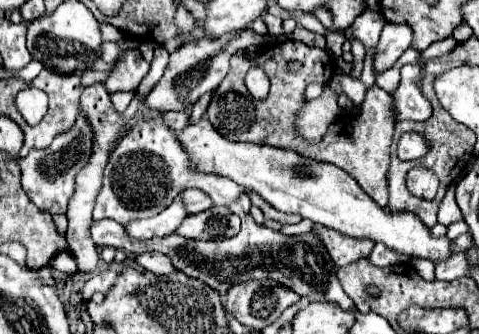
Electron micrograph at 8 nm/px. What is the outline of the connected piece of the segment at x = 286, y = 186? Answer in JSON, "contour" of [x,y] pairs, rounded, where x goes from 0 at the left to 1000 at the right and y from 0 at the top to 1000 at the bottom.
{"contour":[[[420,356],[382,392],[365,392],[365,410],[395,464],[395,506],[478,530],[495,554],[545,584],[587,638],[620,638],[633,656],[649,656],[724,710],[795,722],[812,746],[829,746],[854,769],[896,775],[904,787],[929,781],[942,763],[942,722],[933,710],[900,710],[896,686],[875,650],[866,650],[866,638],[812,638],[795,626],[762,584],[737,530],[691,488],[670,488],[633,464],[624,470],[608,446],[582,446],[553,428],[486,428],[457,404],[432,356]]]}

